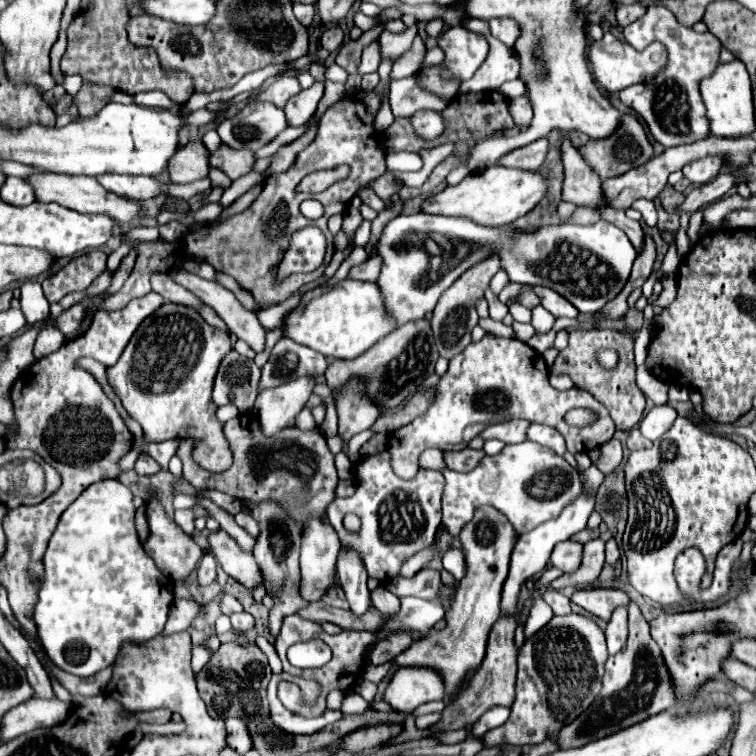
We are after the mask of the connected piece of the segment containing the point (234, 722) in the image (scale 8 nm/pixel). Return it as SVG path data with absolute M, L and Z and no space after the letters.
M226 719L226 743L232 747L238 755L244 755L252 749L252 739L248 737L248 727L244 727L244 721L240 719Z

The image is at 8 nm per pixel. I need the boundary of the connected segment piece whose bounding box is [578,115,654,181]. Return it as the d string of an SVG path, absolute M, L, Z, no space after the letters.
M624 115L622 117L622 125L618 127L618 131L606 139L600 139L600 141L588 141L586 145L582 145L580 149L580 155L588 161L588 165L592 169L596 169L596 175L604 181L604 179L610 179L610 177L616 177L616 175L624 175L626 171L638 167L638 165L644 165L646 161L650 161L654 157L652 153L652 145L642 129L642 125L638 123L638 119L634 115Z

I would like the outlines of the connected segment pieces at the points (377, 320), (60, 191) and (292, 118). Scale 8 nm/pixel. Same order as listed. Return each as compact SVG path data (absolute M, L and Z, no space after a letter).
M348 277L328 287L322 295L312 297L306 305L292 309L282 325L284 337L334 359L354 359L394 329L396 325L392 325L392 319L384 317L384 303L380 301L376 283L354 281Z
M34 173L34 175L26 177L26 183L32 185L36 201L42 201L42 203L58 203L62 207L68 207L68 209L74 209L80 213L108 213L116 223L122 223L122 225L132 225L140 217L140 209L134 201L108 193L96 181L96 177L68 175L68 173Z
M312 85L310 89L302 89L298 95L290 97L290 101L284 107L288 125L290 127L304 125L314 115L322 95L324 95L324 85Z

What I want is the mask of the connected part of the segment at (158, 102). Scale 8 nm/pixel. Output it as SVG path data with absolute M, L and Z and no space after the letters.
M150 91L150 93L136 93L134 103L142 107L156 107L156 109L172 109L174 101L162 93L162 91Z

